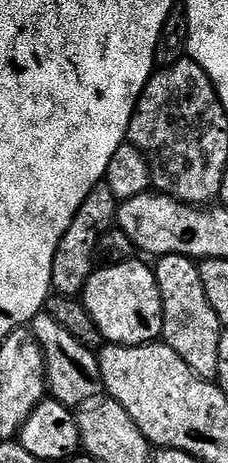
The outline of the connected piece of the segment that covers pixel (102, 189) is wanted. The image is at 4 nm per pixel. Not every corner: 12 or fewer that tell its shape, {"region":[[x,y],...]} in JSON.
{"region":[[106,182],[74,214],[52,263],[52,292],[79,297],[113,227]]}

